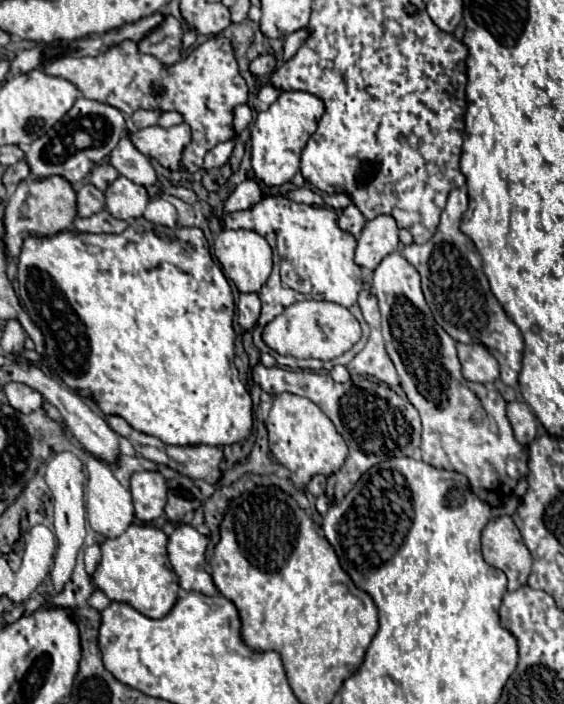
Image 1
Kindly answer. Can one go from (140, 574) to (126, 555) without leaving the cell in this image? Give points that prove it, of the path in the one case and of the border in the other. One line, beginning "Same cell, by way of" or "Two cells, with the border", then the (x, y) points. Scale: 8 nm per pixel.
Same cell, by way of (131, 566)

